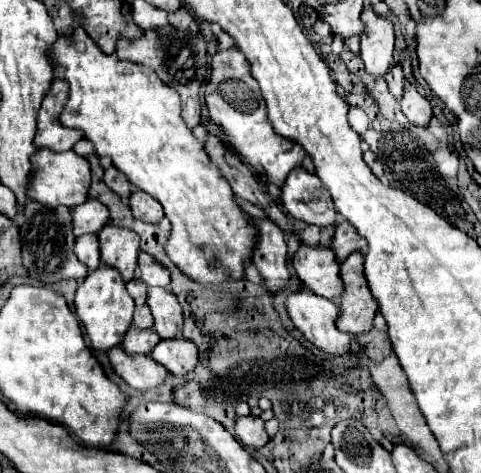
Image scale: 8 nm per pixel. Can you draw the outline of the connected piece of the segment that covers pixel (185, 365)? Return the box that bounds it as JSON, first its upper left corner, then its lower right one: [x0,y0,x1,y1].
[152,337,198,377]

